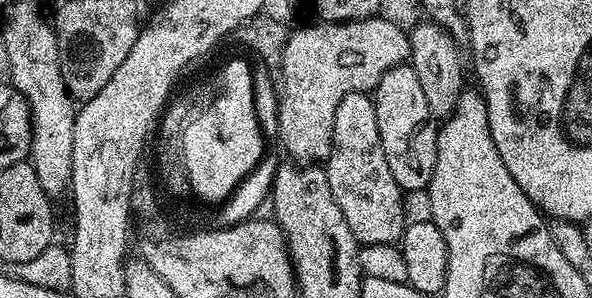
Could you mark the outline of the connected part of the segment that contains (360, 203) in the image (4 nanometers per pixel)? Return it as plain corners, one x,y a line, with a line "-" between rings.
354,91
339,99
339,107
335,107
333,146
323,168
327,175
327,183
331,183
331,195
335,195
335,203
339,203
339,211
343,211
343,219
347,219
347,227
351,227
351,235
355,235
358,243
391,245
400,242
401,233
407,224
405,201
401,198
404,197
403,190
399,187
399,183
395,183
391,175
391,167
387,167
387,155
383,155
375,103
368,92

